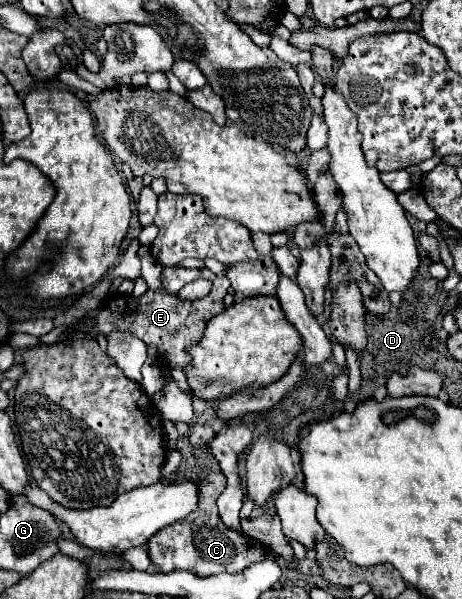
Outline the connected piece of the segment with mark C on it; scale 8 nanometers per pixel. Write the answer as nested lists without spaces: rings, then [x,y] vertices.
[[[206,471],[204,475],[198,477],[198,485],[200,485],[198,509],[192,511],[186,519],[182,519],[182,523],[174,523],[174,527],[166,527],[158,535],[154,535],[154,539],[150,539],[148,551],[152,563],[164,573],[182,569],[200,577],[244,571],[250,563],[258,561],[264,555],[264,547],[244,533],[230,531],[220,521],[216,511],[216,499],[226,487],[226,477],[222,473]]]

